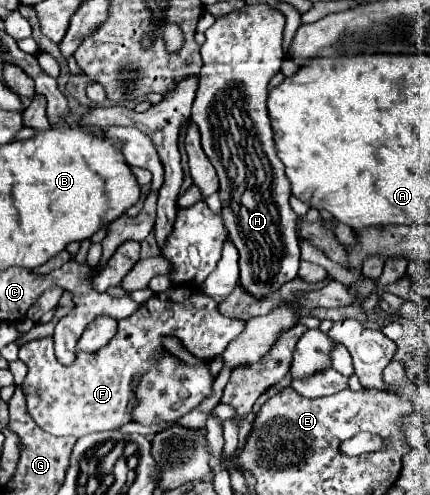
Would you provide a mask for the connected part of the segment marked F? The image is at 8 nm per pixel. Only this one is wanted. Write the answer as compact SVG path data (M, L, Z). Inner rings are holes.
M170 287L162 291L160 295L152 295L148 301L144 301L138 311L126 319L118 321L118 331L112 337L108 345L98 349L96 353L78 353L76 361L70 367L64 367L56 361L54 357L54 341L52 337L42 337L36 341L30 341L28 345L20 347L20 359L28 365L28 377L22 383L26 401L28 401L28 411L38 423L40 429L62 437L62 435L72 435L72 437L82 437L90 435L96 431L108 431L108 429L118 429L120 425L130 421L130 411L134 407L134 395L132 395L132 385L134 381L146 373L146 369L152 365L152 355L162 349L162 335L176 335L184 347L196 355L196 357L216 357L220 355L234 337L242 335L242 329L246 329L246 321L238 321L232 317L226 317L218 313L218 303L202 293L200 289L194 287Z

